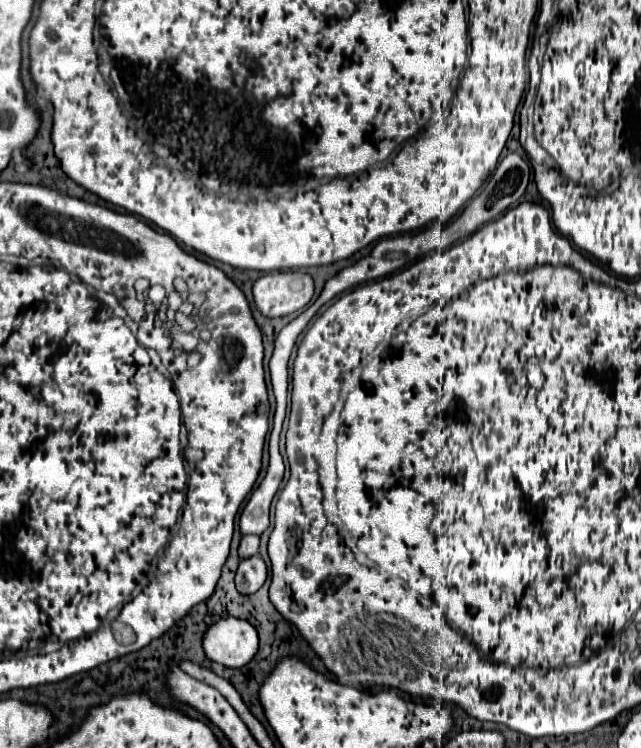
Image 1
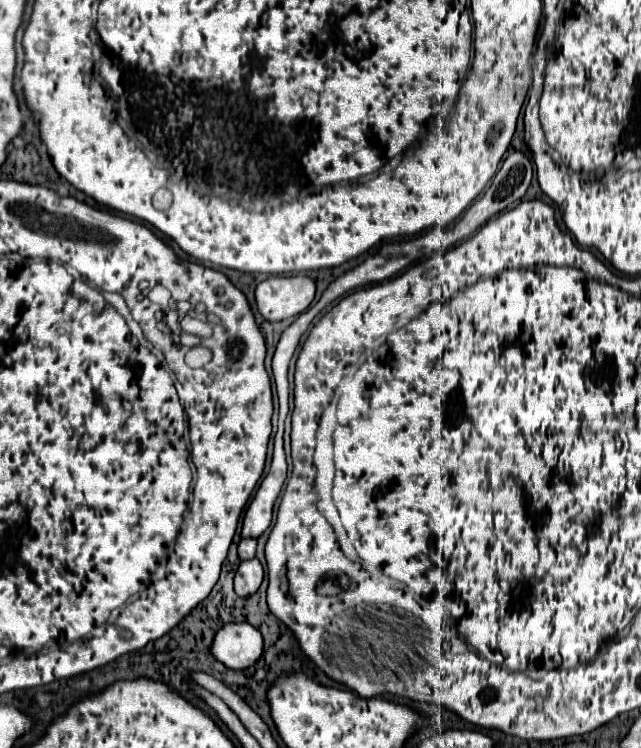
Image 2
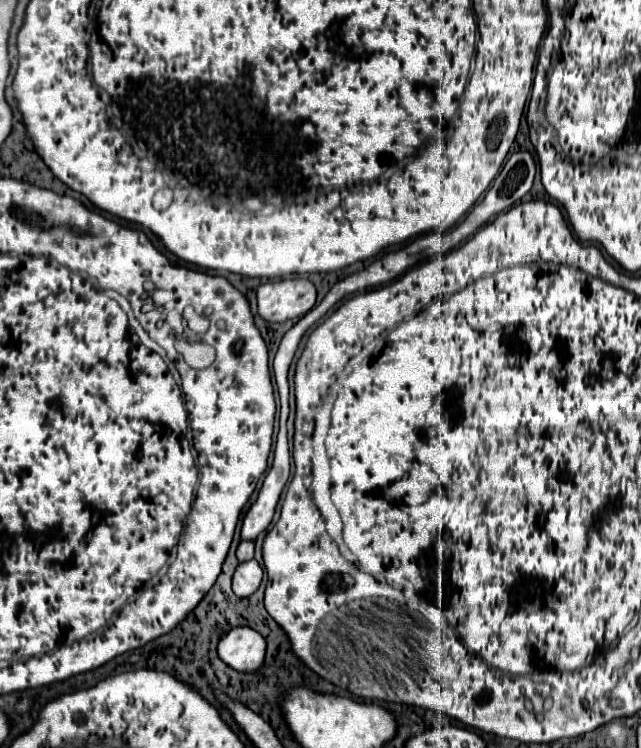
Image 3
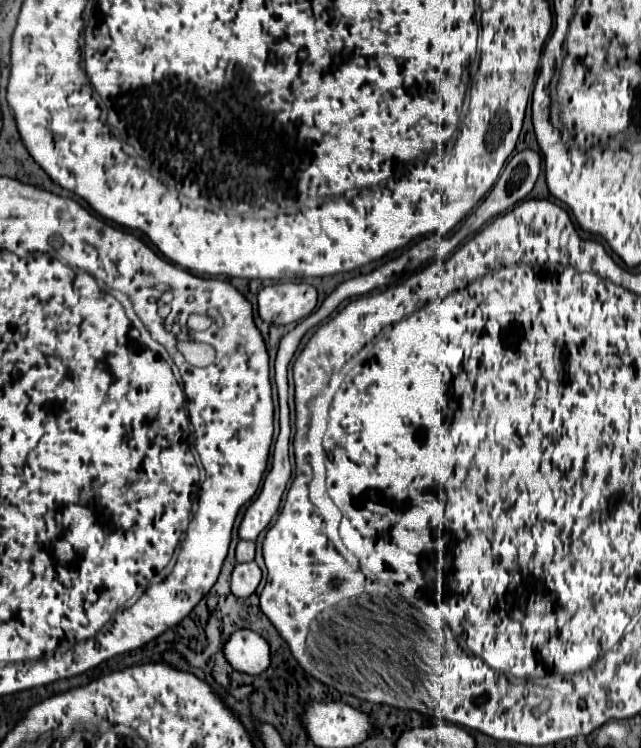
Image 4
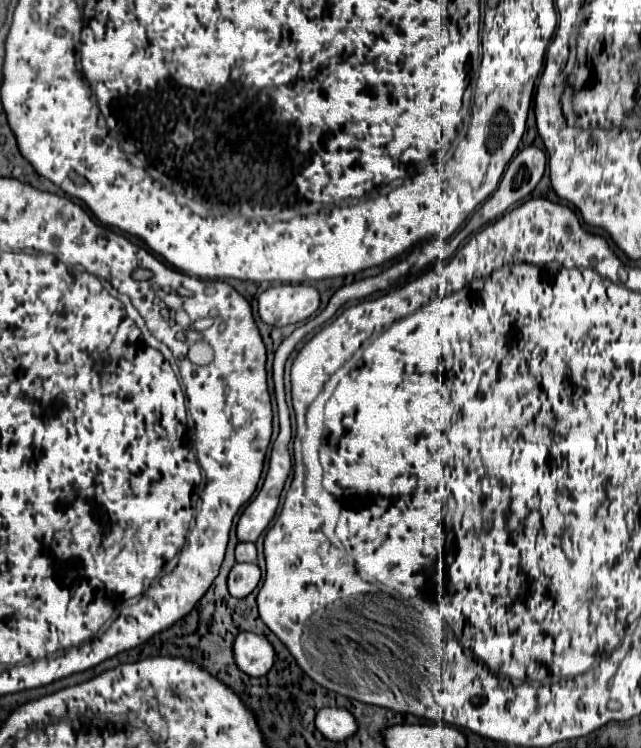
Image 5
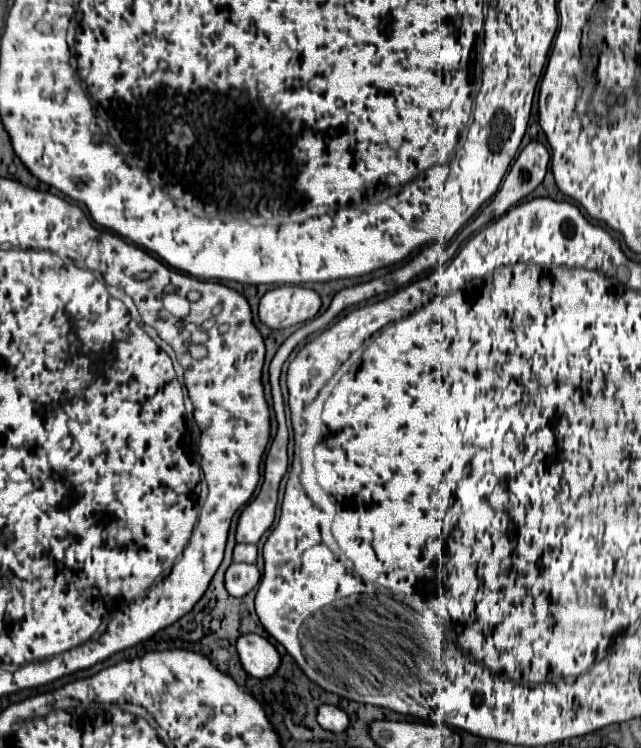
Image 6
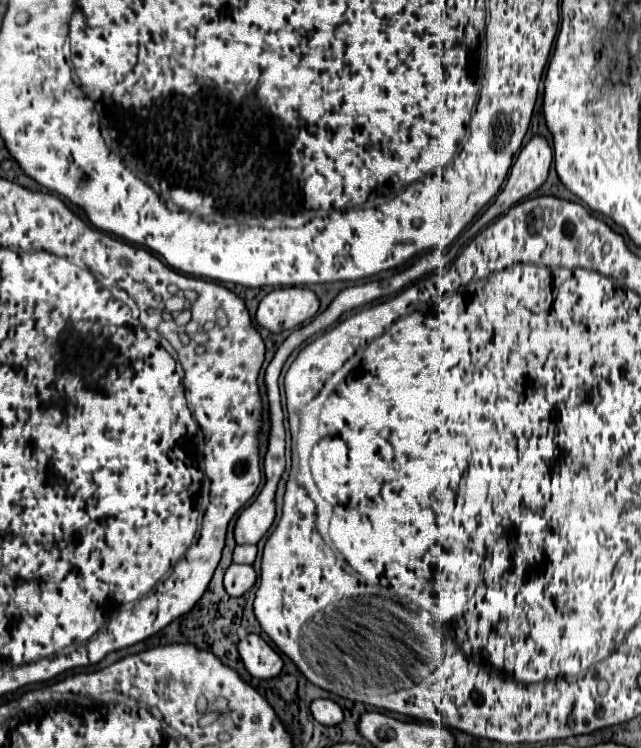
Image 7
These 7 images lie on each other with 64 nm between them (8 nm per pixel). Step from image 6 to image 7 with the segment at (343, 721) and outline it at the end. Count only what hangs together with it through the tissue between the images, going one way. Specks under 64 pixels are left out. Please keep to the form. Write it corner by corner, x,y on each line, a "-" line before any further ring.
316,700
316,702
312,702
312,714
324,726
336,726
336,724
340,724
344,720
342,708
332,700

